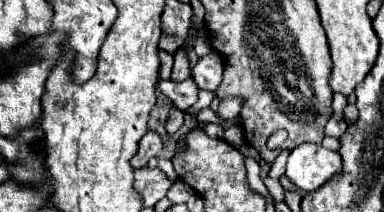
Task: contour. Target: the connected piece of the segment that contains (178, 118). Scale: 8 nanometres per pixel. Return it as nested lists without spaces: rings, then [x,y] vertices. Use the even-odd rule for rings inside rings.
[[[172,109],[168,115],[168,121],[166,121],[166,131],[170,135],[174,135],[182,127],[182,123],[184,123],[184,113],[180,113],[178,109]]]

